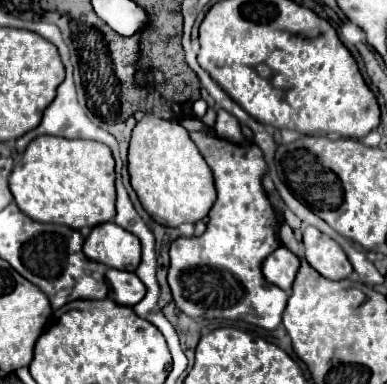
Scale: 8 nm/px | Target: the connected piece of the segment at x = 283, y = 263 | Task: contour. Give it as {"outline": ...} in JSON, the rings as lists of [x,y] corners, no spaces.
{"outline":[[[280,246],[278,250],[274,250],[274,254],[270,254],[264,260],[262,272],[266,274],[266,278],[272,284],[290,292],[294,276],[298,272],[298,266],[300,266],[300,258],[294,252],[290,252],[286,246]]]}

